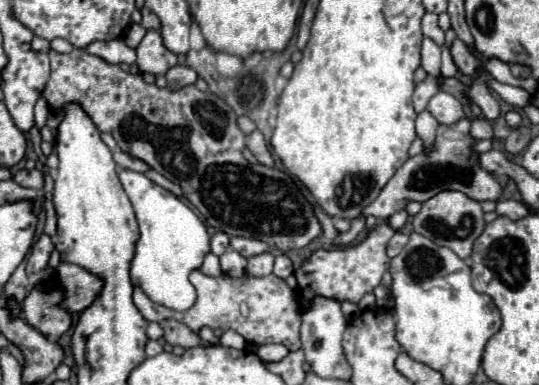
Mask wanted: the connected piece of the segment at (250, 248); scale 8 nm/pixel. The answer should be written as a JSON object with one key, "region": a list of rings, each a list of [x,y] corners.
{"region":[[[232,237],[230,239],[230,247],[236,249],[240,255],[244,255],[247,259],[268,251],[266,243],[262,243],[258,239],[244,239],[244,237]]]}

